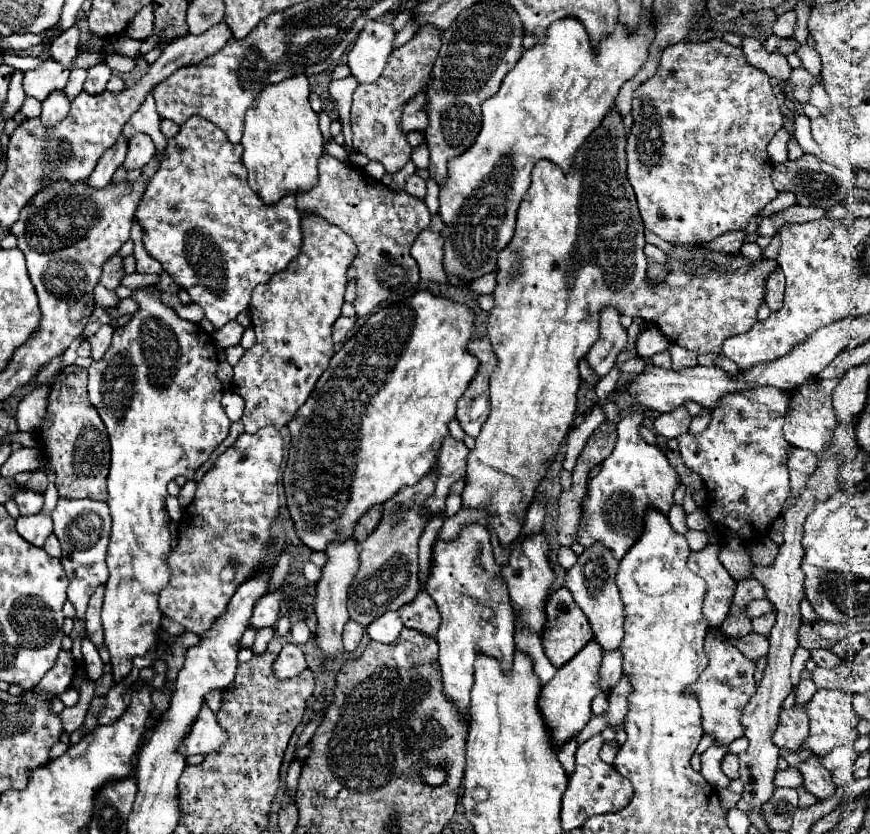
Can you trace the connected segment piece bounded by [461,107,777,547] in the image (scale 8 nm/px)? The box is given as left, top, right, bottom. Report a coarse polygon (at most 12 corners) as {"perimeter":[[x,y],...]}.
{"perimeter":[[613,107],[541,159],[497,265],[499,367],[463,507],[509,547],[575,419],[599,313],[721,353],[757,323],[741,253],[647,287]]}

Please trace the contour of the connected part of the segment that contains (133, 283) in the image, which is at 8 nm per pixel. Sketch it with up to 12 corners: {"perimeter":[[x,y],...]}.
{"perimeter":[[125,275],[121,285],[137,289],[143,285],[157,285],[159,275]]}

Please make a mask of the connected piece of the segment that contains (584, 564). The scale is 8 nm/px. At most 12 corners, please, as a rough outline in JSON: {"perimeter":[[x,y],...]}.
{"perimeter":[[597,541],[567,571],[565,587],[595,641],[615,649],[625,609],[619,561]]}

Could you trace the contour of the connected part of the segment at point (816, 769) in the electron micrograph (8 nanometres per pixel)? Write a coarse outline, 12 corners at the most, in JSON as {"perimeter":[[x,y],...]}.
{"perimeter":[[817,755],[801,763],[805,789],[825,801],[837,791]]}

